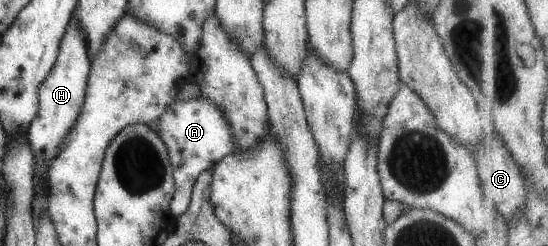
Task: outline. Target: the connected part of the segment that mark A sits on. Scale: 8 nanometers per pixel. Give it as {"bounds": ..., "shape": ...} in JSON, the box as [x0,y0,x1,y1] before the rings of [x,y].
{"bounds":[157,95,234,217],"shape":[[[200,95],[197,99],[186,102],[173,102],[160,115],[157,135],[161,135],[168,160],[171,162],[174,179],[174,192],[169,202],[171,215],[177,217],[188,206],[194,179],[203,170],[208,170],[225,154],[231,154],[234,149],[232,131],[220,114],[218,107]]]}

